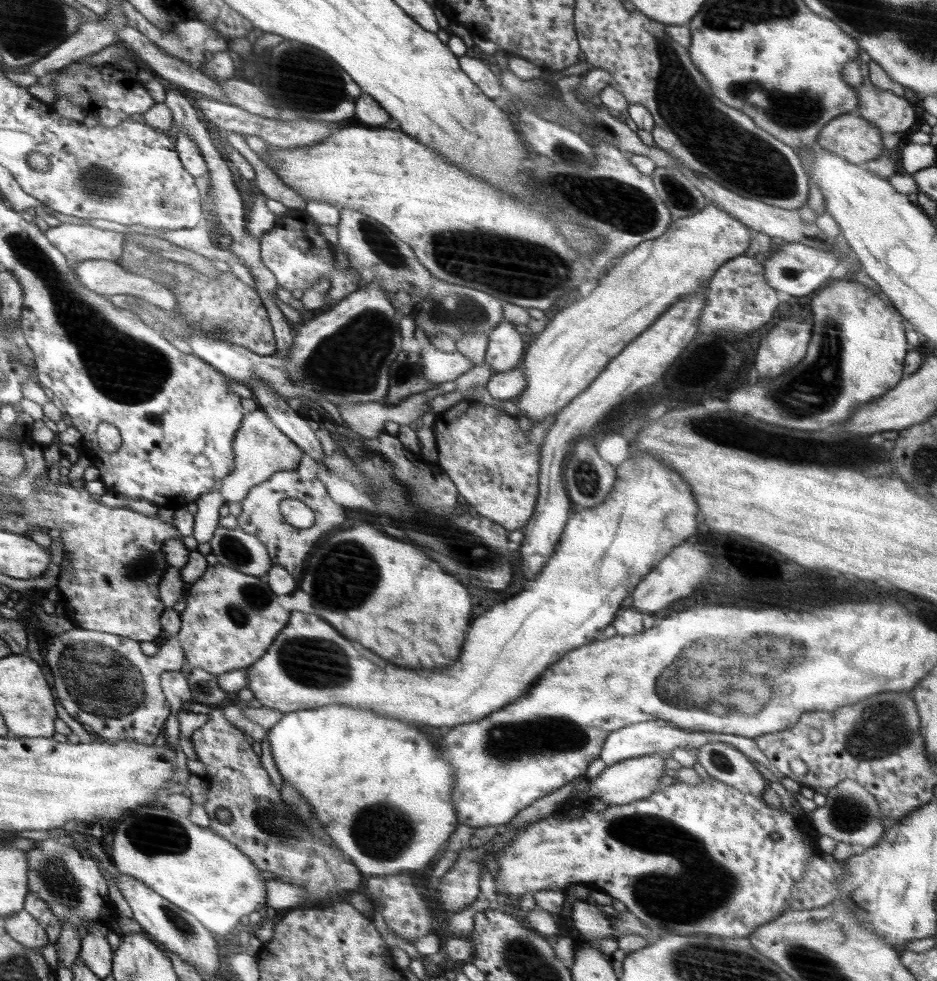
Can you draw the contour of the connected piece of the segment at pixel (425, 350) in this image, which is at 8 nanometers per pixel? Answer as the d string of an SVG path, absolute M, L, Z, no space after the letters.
M420 327L414 331L414 337L420 345L422 377L428 381L438 384L454 382L458 376L472 370L476 365L458 351L448 353L436 349Z

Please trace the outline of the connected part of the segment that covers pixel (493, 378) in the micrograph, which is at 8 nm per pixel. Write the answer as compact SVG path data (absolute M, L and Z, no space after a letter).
M516 366L502 373L491 374L485 387L492 398L508 401L518 399L526 386L524 369L522 369L522 366Z

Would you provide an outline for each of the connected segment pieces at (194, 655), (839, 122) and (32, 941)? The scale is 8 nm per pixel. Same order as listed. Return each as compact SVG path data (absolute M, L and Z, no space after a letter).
M220 562L210 565L208 572L193 584L187 598L187 608L181 613L182 630L178 634L184 650L187 651L187 660L194 668L208 670L219 676L246 669L258 662L274 644L275 638L286 628L286 622L291 620L290 612L278 604L267 575L244 574L243 571Z
M851 112L836 117L824 126L816 143L822 149L856 164L863 164L864 160L873 161L882 157L884 152L879 127Z
M22 910L20 913L6 918L5 924L7 933L25 946L46 949L47 945L51 943L46 927L29 910Z

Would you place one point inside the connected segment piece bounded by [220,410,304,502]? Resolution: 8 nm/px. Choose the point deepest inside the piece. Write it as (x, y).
(262, 450)

